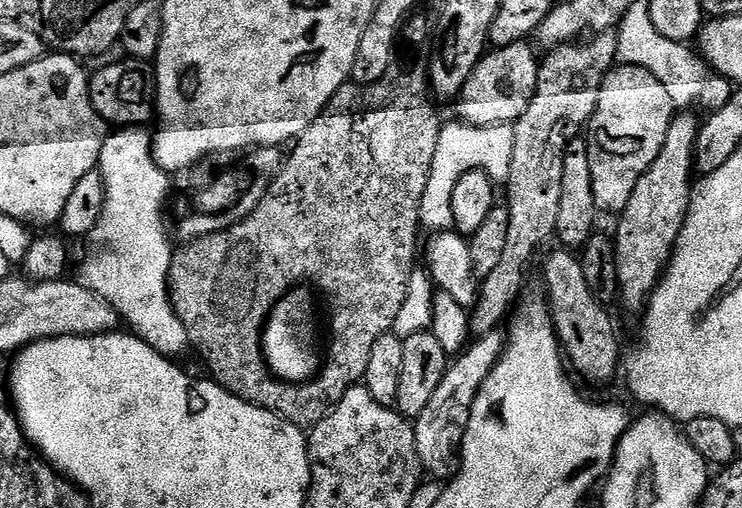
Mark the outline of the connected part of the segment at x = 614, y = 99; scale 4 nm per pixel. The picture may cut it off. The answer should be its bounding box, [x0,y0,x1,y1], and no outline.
[588,64,674,213]

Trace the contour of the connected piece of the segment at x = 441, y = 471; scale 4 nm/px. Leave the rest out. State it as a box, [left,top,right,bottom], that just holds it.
[414,331,506,482]

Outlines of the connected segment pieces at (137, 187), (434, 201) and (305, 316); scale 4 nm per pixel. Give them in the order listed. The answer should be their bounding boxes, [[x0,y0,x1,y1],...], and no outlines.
[[78,126,190,358],[420,123,512,233],[264,290,321,384]]

